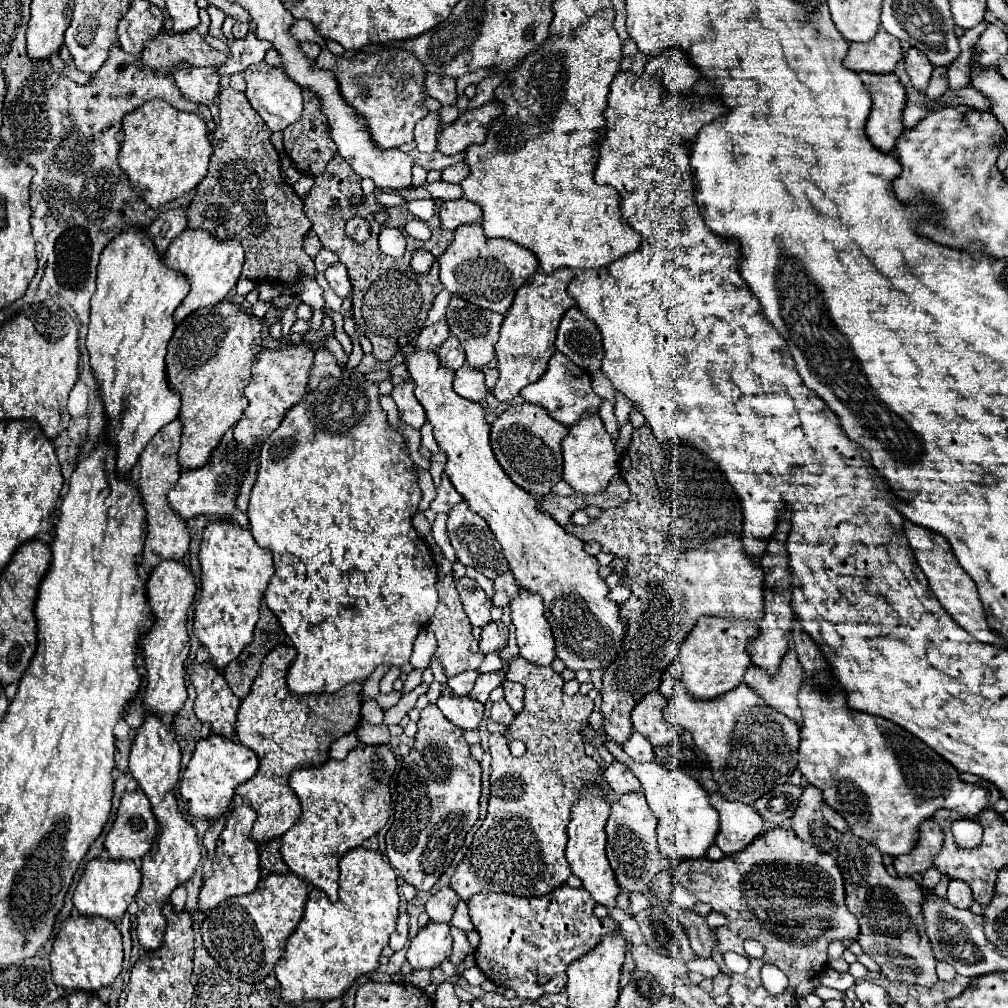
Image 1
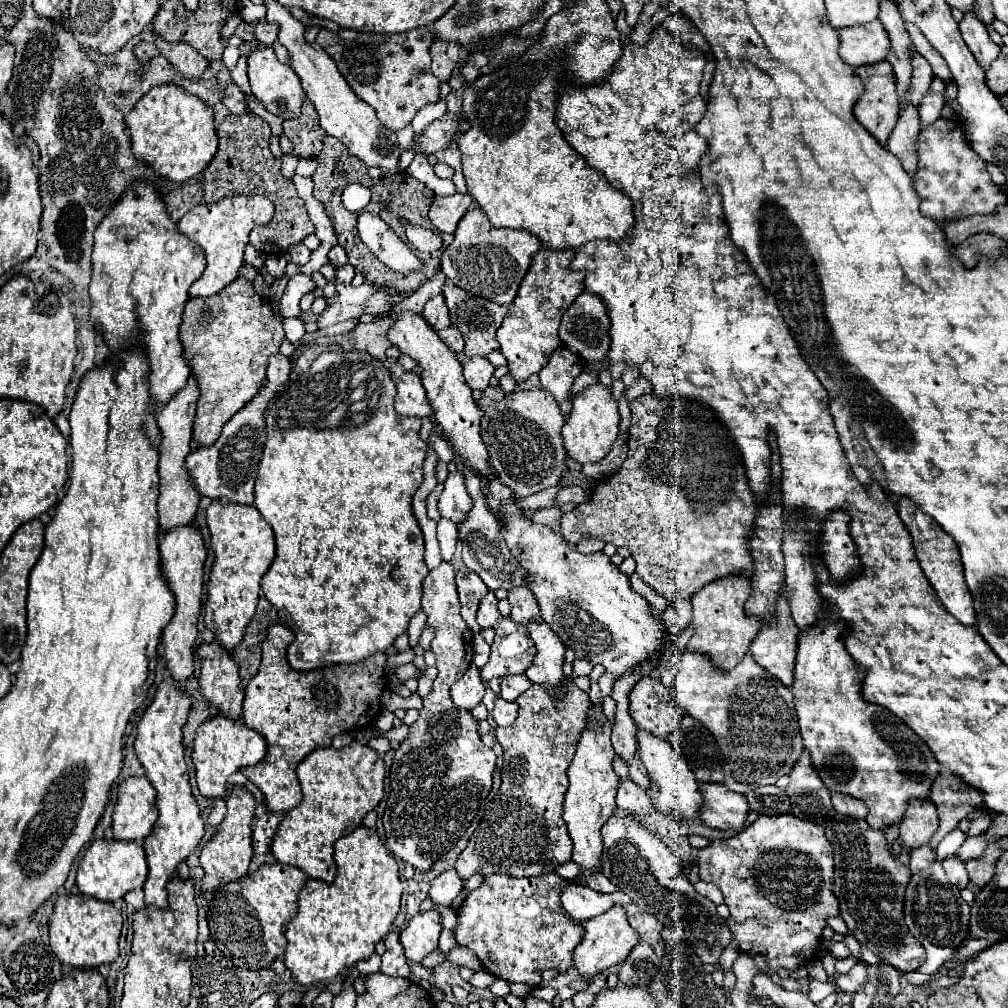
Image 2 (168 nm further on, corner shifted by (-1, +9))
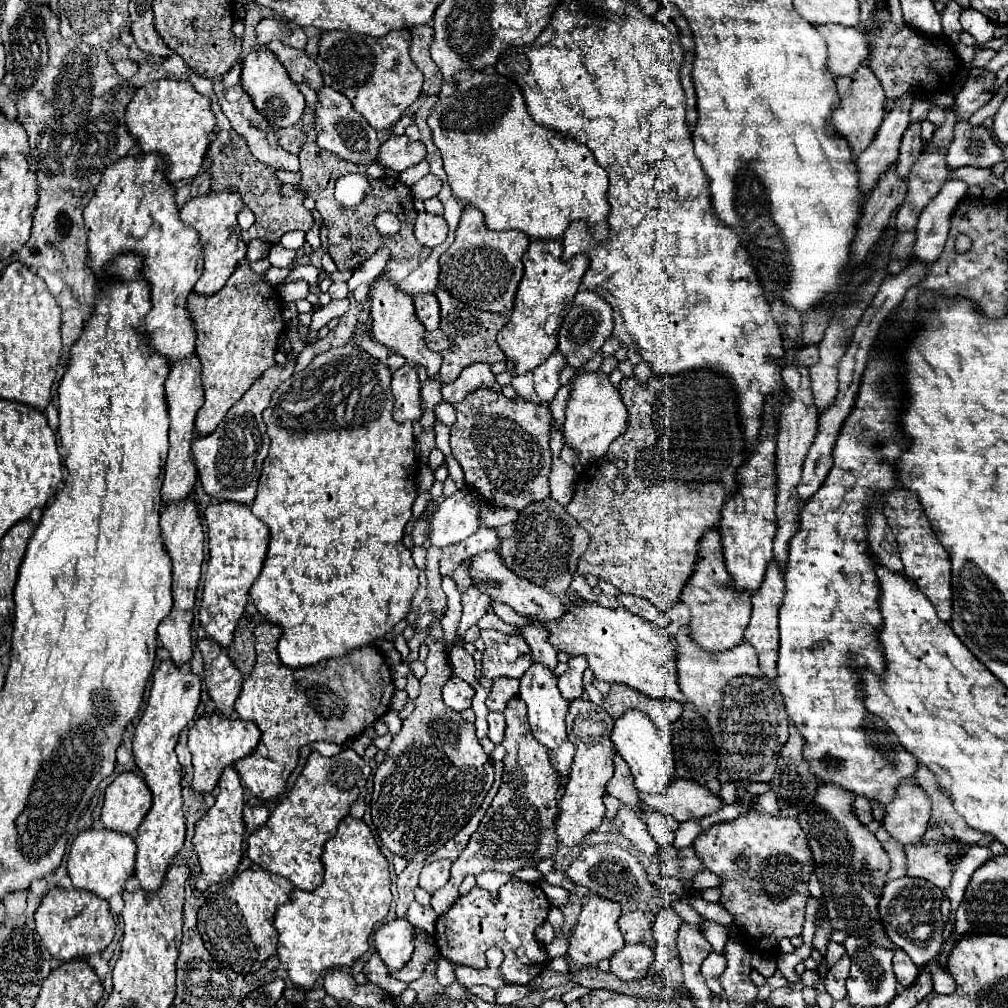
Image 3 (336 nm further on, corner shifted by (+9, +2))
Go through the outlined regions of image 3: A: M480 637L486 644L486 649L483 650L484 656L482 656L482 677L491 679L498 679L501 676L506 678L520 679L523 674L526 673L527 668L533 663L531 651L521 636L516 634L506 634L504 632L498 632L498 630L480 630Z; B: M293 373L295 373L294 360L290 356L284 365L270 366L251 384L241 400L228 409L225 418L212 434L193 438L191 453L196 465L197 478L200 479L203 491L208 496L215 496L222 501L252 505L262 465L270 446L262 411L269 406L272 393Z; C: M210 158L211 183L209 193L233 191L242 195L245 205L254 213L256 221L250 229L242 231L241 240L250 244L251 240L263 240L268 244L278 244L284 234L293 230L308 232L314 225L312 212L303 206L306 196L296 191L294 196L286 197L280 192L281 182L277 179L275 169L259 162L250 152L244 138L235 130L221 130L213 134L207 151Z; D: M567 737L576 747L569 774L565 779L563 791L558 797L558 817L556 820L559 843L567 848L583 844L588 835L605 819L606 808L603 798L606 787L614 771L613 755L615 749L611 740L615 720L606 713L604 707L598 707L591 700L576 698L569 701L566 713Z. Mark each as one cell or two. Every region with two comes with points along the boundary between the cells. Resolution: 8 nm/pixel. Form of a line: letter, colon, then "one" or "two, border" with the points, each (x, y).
A: one
B: one
C: one
D: one

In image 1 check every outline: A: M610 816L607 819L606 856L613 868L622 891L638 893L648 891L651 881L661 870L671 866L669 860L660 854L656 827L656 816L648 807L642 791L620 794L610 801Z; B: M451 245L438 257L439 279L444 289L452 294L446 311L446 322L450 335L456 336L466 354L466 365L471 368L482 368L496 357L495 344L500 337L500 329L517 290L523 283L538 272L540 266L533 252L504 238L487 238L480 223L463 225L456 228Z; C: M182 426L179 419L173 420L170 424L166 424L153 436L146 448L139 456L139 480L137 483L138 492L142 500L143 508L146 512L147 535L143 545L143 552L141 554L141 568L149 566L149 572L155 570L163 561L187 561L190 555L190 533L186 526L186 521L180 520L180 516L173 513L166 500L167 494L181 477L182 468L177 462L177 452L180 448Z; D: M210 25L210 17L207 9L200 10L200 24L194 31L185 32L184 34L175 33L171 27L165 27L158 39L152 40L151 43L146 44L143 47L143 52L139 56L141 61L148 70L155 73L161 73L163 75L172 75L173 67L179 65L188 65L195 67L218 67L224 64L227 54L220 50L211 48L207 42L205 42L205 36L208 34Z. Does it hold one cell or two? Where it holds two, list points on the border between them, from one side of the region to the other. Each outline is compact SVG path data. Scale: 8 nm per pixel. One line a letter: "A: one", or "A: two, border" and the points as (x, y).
A: one
B: two, border (452, 295), (459, 295), (481, 307), (492, 309), (503, 315)
C: one
D: one

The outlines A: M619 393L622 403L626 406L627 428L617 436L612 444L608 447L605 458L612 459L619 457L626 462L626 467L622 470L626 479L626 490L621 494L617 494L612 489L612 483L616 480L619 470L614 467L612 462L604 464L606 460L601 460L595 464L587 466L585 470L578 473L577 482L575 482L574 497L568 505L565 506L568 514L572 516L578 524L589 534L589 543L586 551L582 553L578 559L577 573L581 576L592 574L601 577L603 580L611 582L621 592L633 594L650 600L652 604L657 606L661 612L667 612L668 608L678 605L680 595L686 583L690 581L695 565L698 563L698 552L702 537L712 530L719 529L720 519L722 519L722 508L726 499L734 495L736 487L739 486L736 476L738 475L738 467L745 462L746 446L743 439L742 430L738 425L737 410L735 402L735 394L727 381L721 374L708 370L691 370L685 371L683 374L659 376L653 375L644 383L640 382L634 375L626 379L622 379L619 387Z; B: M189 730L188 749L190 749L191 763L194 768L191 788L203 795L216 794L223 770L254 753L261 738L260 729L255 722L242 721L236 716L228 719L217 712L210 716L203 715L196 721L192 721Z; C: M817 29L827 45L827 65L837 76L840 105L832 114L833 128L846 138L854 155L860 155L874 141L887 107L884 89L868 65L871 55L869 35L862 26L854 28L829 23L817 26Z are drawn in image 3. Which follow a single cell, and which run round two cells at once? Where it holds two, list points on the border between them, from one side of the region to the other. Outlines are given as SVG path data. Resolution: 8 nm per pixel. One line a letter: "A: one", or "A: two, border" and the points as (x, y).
A: one
B: one
C: two, border (867, 64), (860, 65), (848, 75), (837, 77)

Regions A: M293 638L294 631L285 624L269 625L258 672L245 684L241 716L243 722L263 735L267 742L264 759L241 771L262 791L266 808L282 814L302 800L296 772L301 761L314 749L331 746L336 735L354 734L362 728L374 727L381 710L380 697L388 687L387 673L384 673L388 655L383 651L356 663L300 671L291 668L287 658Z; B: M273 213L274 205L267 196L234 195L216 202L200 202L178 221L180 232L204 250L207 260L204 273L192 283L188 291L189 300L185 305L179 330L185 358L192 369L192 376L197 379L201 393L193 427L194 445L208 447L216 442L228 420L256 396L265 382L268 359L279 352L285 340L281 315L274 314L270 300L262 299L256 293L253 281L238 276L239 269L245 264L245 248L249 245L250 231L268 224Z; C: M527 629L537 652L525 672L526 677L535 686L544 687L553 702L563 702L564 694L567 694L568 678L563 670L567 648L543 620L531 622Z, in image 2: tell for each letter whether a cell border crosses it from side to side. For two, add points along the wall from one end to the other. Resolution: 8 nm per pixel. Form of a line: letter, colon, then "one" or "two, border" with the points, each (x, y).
A: one
B: two, border (238, 276), (214, 294), (209, 296), (192, 296), (189, 298)
C: one

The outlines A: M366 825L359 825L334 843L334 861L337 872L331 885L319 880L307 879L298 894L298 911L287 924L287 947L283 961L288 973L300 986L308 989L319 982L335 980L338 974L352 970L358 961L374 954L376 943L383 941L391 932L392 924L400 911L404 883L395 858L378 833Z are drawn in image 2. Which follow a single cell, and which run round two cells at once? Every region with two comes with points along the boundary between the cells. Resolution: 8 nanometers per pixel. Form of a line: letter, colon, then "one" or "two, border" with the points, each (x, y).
A: one

